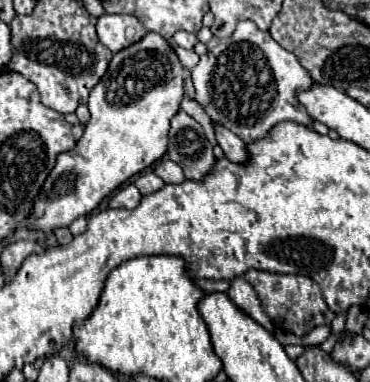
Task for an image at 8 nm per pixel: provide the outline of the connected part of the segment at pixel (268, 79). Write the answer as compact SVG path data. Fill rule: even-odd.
M241 21L229 39L215 39L207 43L207 53L201 55L201 61L191 71L195 85L195 101L205 109L213 123L219 123L239 135L247 145L259 139L265 139L269 131L281 121L293 121L297 125L311 127L313 119L307 115L305 107L297 101L299 91L307 91L313 79L299 65L297 57L283 49L267 31L259 31L249 21ZM249 43L249 47L261 53L233 53L235 45ZM231 57L237 57L231 63Z

